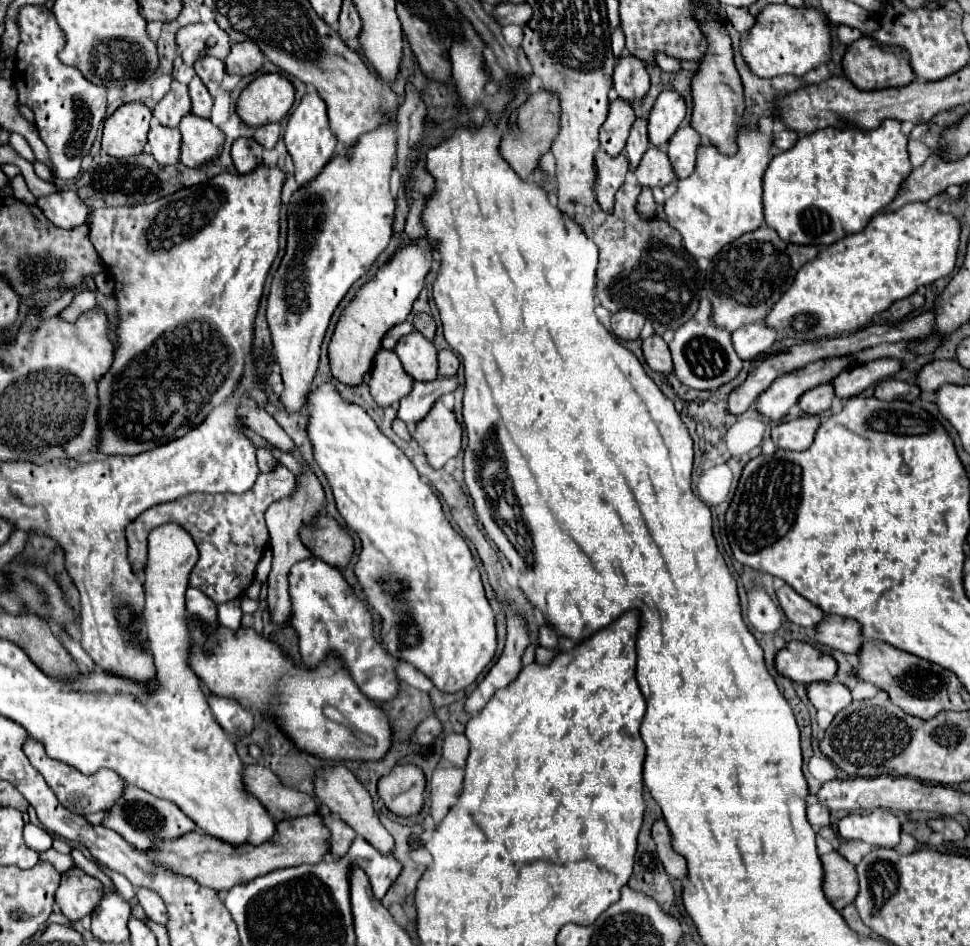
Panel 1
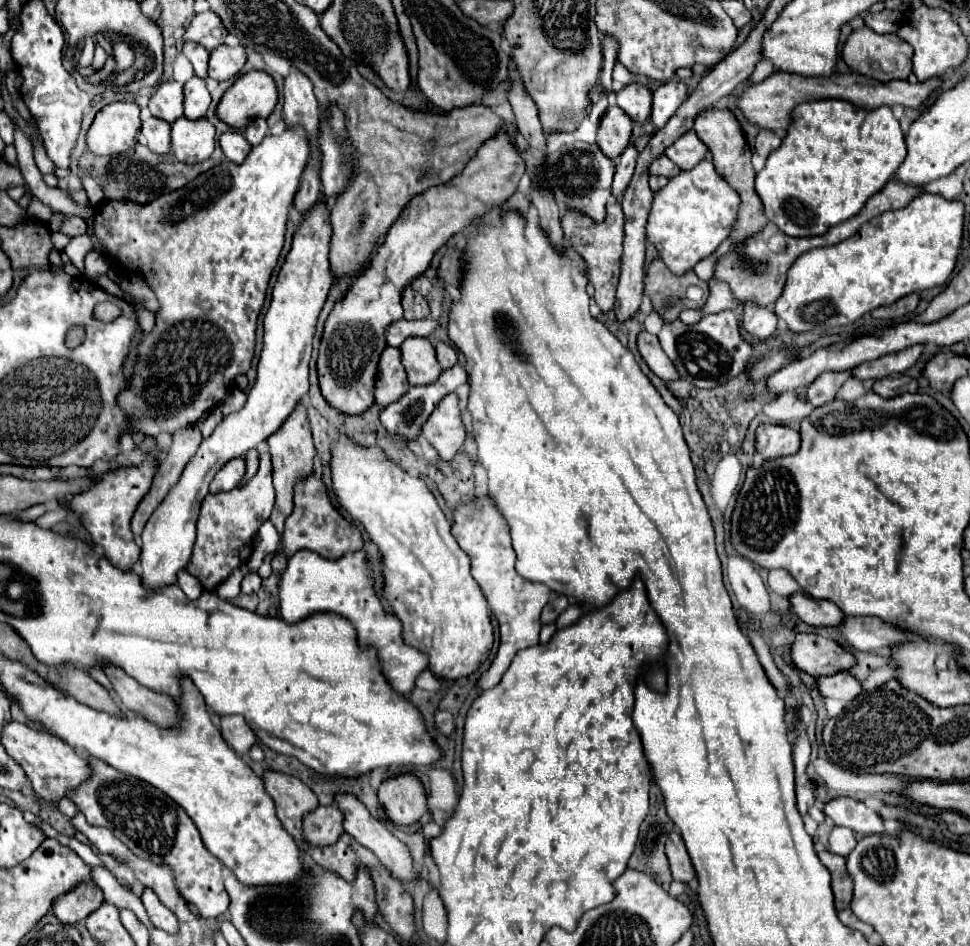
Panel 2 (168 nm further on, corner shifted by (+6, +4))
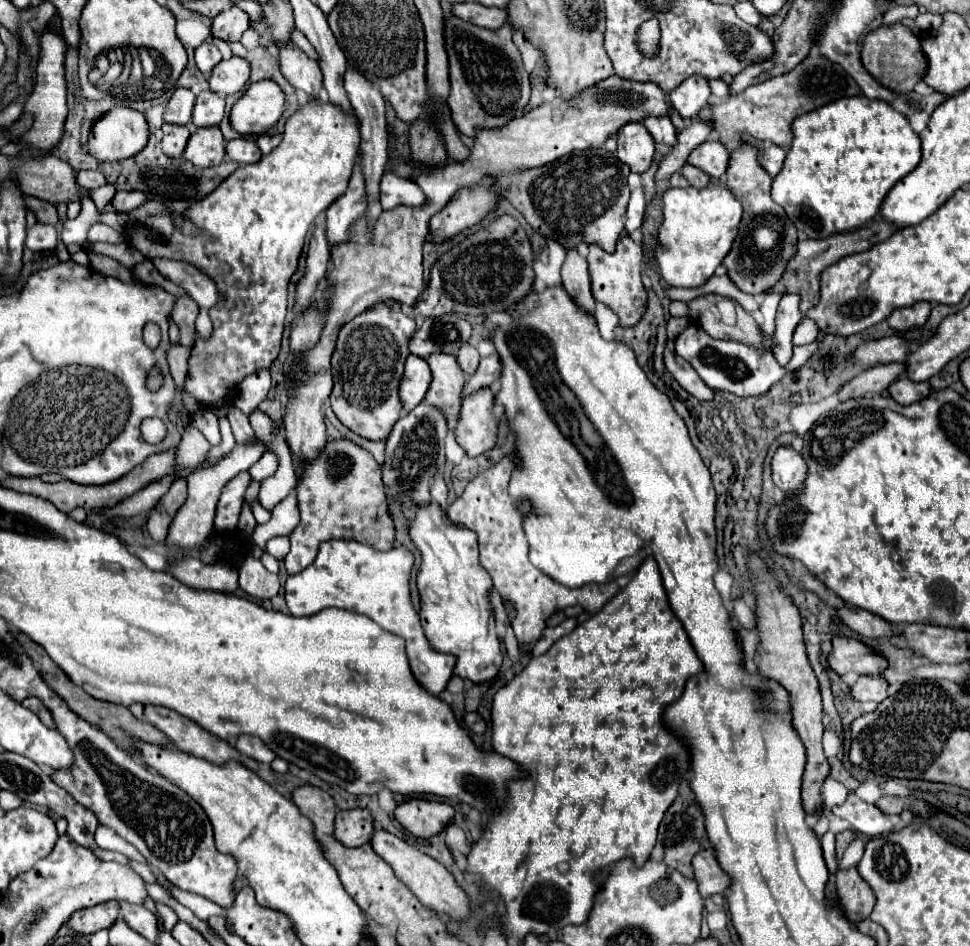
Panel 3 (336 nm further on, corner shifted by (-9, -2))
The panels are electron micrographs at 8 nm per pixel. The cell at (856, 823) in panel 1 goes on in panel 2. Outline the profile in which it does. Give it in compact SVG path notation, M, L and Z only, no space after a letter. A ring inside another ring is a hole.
M846 796L834 798L822 808L822 812L836 826L846 826L862 836L884 832L884 824L882 824L882 818L878 816L878 812L854 798L846 798Z

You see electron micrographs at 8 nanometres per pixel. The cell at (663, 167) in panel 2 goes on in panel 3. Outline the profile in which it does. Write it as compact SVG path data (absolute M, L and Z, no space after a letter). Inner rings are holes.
M685 164L683 168L681 168L681 174L687 178L687 182L691 184L691 186L695 186L695 188L703 188L703 186L707 186L707 182L709 182L709 176L705 174L705 172L701 172L699 168L695 168L695 166L691 166L691 164Z

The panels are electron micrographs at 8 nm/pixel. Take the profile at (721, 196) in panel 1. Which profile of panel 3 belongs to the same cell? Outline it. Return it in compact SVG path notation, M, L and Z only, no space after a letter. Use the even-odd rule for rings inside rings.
M711 178L705 188L669 188L663 194L663 224L657 238L659 248L655 250L659 272L667 284L683 288L703 286L729 254L737 238L741 216L741 202L723 180Z

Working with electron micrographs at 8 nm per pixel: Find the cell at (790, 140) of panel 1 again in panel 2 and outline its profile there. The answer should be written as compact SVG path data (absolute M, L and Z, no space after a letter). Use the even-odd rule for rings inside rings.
M760 130L758 136L756 136L754 152L766 158L766 156L768 156L772 150L776 150L780 144L782 144L782 138L780 138L780 136L776 136L776 134L770 132L770 130Z

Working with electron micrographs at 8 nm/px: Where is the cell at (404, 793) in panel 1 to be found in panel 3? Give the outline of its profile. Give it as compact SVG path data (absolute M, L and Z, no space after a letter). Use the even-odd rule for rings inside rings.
M409 798L397 804L395 818L397 822L417 838L431 838L439 834L455 816L455 810L437 800Z

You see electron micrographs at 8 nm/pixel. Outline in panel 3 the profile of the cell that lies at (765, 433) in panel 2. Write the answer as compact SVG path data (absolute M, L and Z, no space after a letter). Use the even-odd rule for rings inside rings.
M789 444L777 448L771 460L771 470L773 470L773 482L785 494L797 492L807 476L807 464L803 456L797 450L793 450Z

